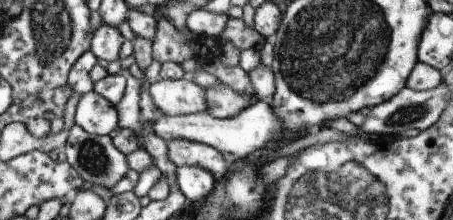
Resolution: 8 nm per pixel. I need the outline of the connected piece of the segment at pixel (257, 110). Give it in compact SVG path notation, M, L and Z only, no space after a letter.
M258 100L241 113L233 115L231 119L213 118L204 113L191 113L190 115L177 115L168 117L161 112L161 117L155 121L149 121L151 131L163 139L165 143L171 139L185 139L195 143L203 143L217 149L219 153L230 153L235 161L243 161L253 151L265 147L271 139L281 137L281 121L273 113L267 101Z

